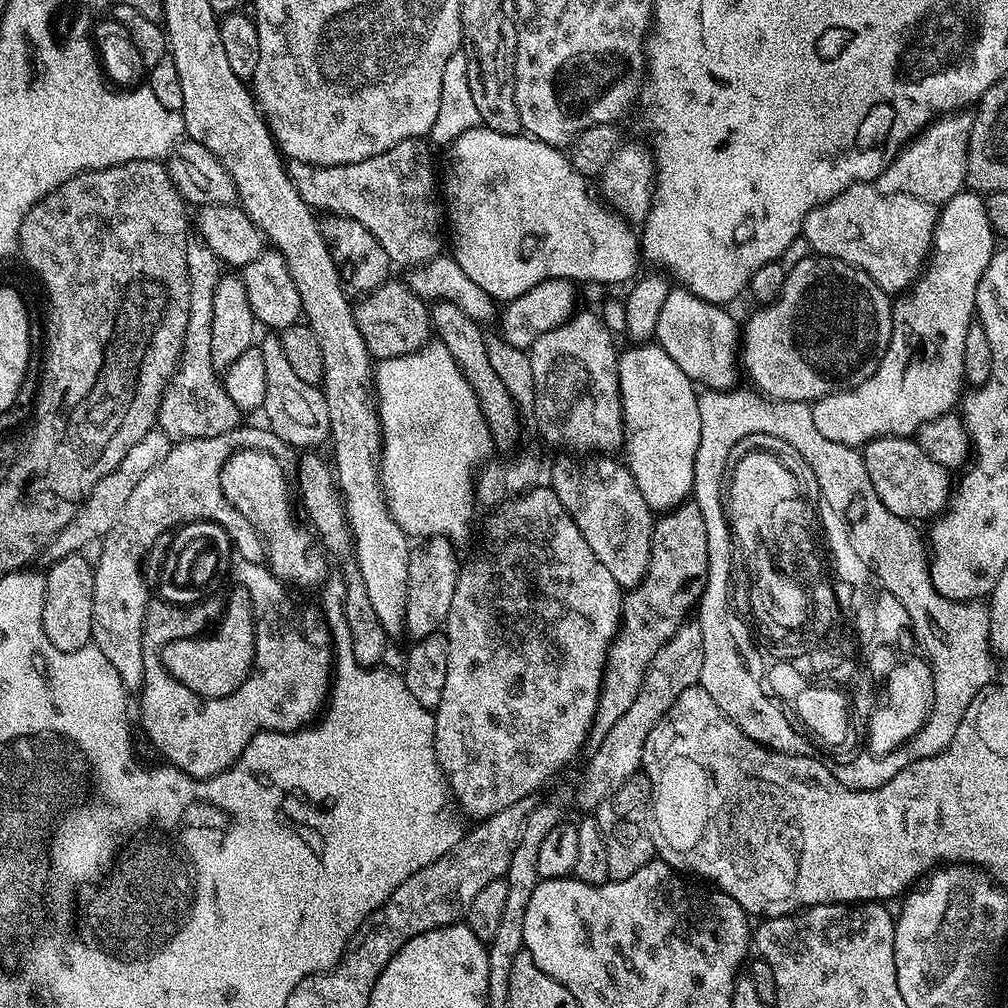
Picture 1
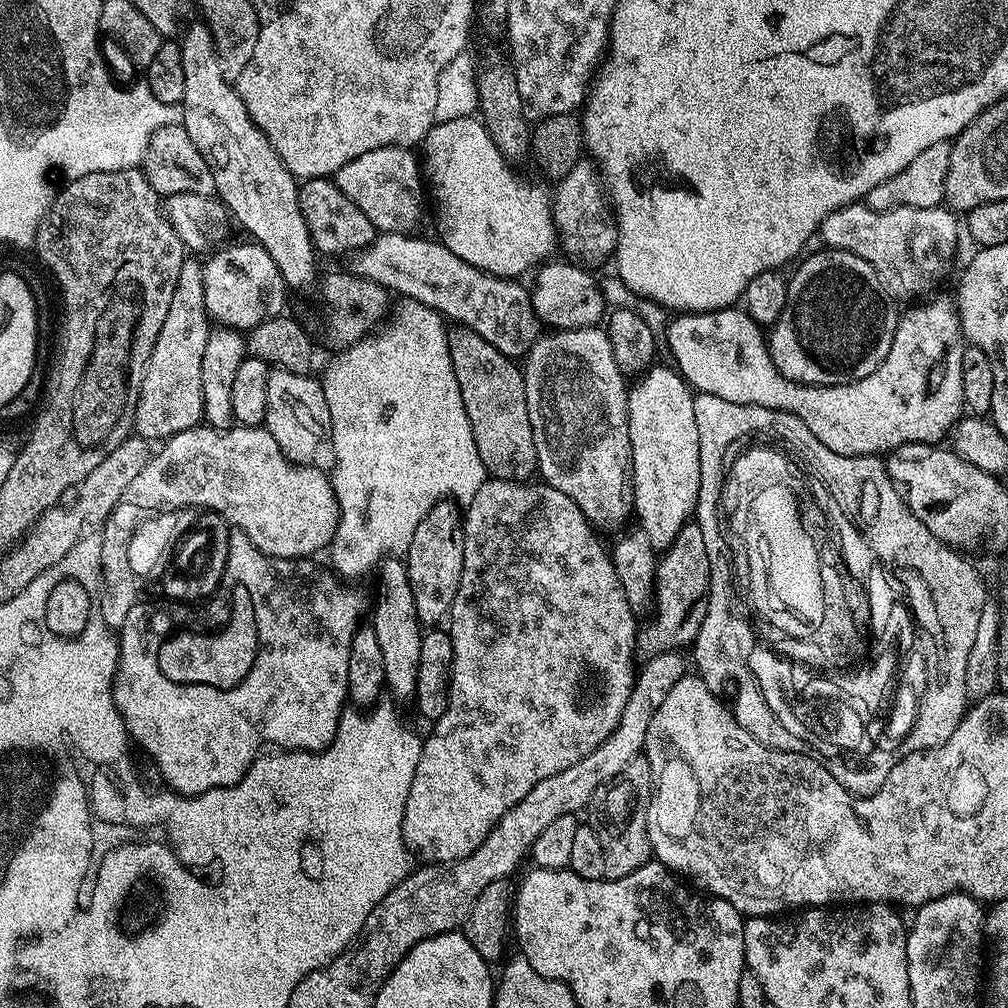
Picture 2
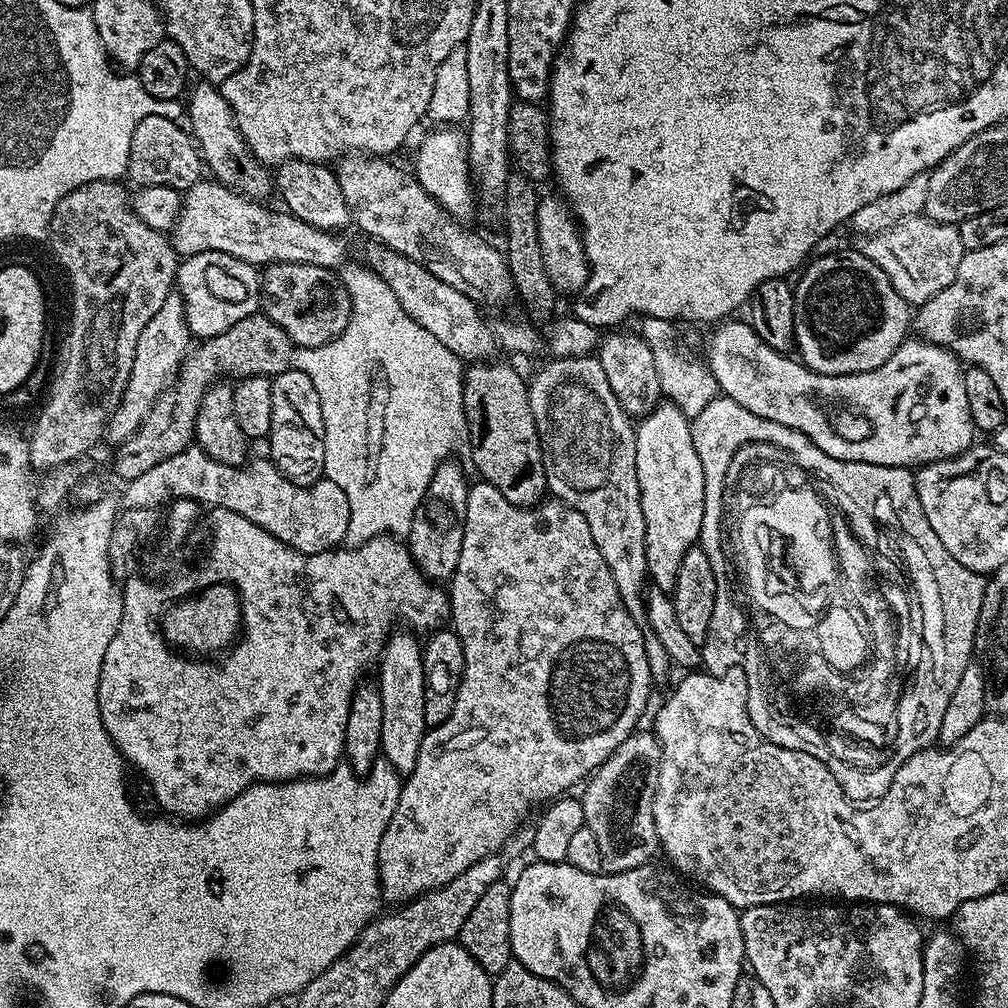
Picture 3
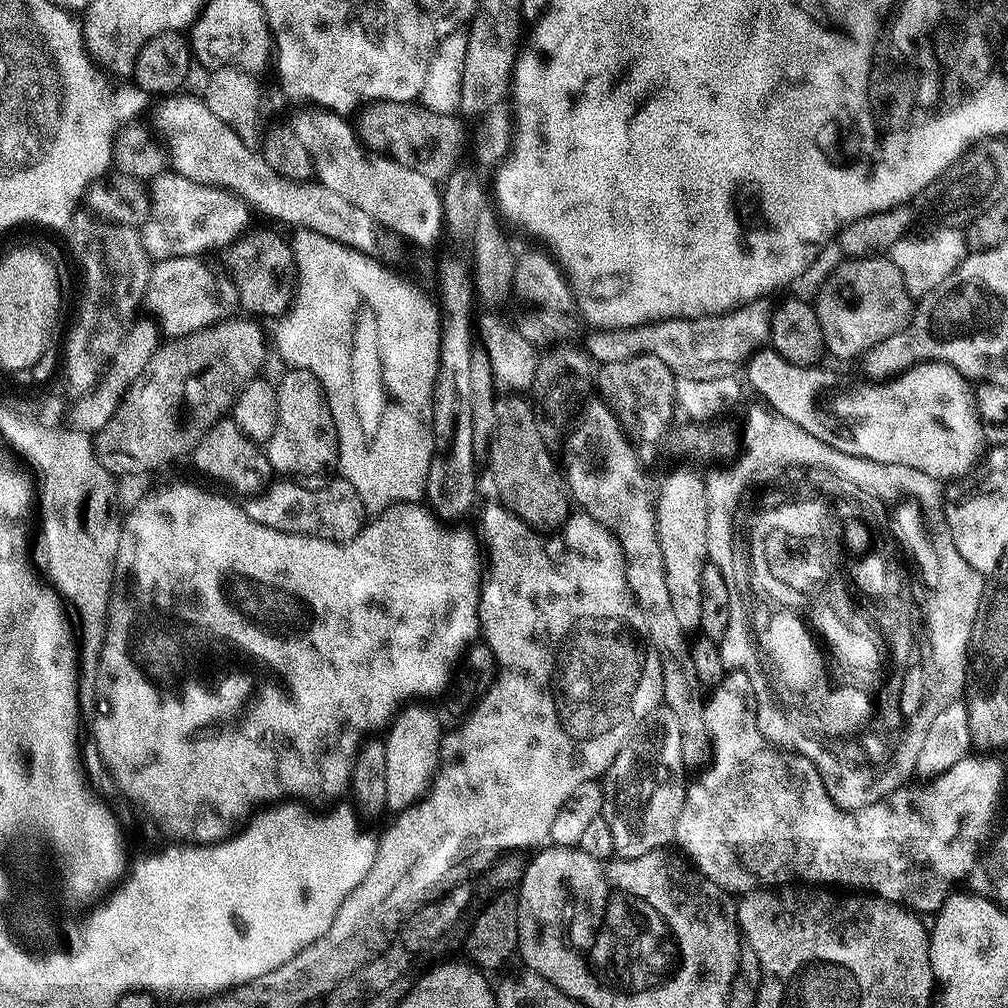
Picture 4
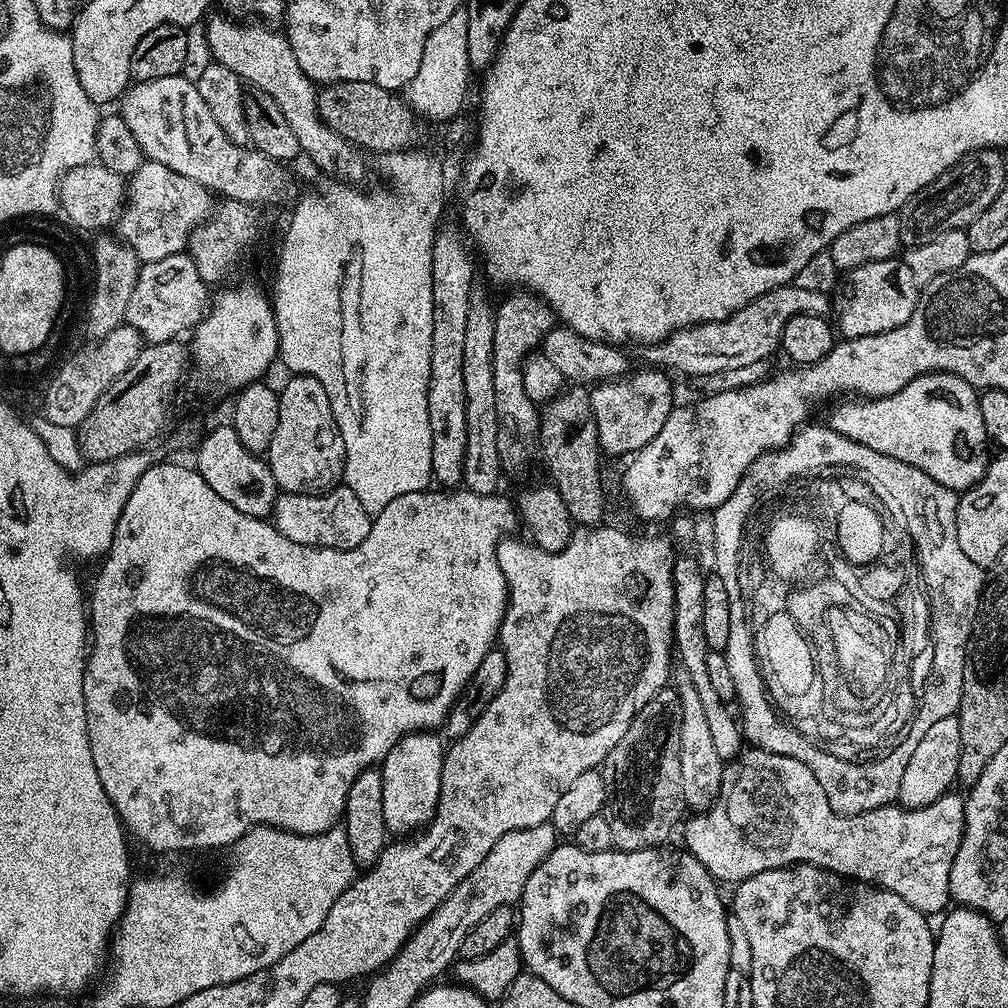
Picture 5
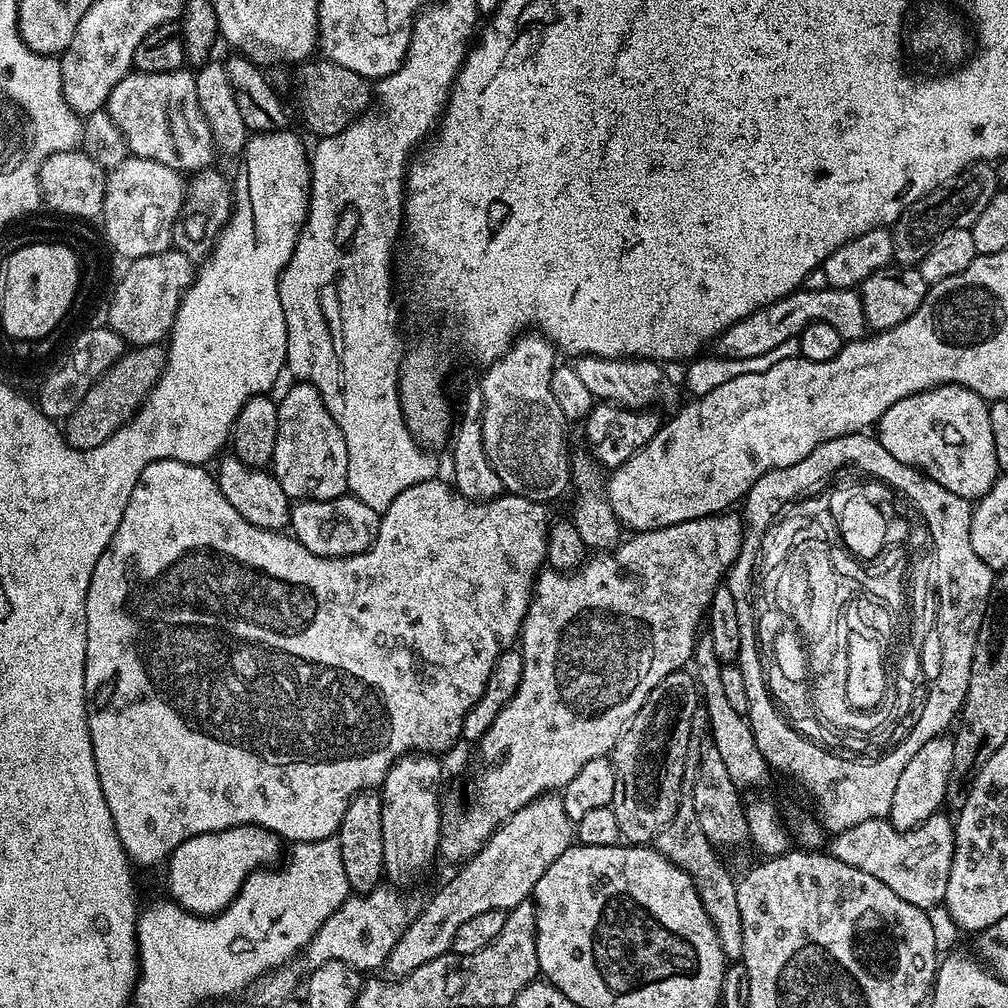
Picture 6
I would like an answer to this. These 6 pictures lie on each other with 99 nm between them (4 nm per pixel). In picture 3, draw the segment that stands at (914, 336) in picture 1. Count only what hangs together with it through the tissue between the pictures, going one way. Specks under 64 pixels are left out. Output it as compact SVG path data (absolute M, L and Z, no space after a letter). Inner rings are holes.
M909 338L890 354L890 358L882 365L869 372L859 372L858 374L846 374L845 376L831 376L830 374L818 374L811 372L807 366L799 362L792 364L793 357L785 354L780 360L732 360L732 392L729 397L734 402L748 400L746 410L750 414L758 414L758 418L770 418L770 422L782 422L784 426L790 426L790 430L798 430L818 446L830 458L839 460L849 460L850 462L866 462L874 466L890 466L891 468L911 469L913 466L921 464L937 464L940 460L955 460L957 456L967 453L973 447L974 429L970 418L970 406L966 406L966 382L964 381L964 368L962 361L950 351L937 344L932 344L923 338Z

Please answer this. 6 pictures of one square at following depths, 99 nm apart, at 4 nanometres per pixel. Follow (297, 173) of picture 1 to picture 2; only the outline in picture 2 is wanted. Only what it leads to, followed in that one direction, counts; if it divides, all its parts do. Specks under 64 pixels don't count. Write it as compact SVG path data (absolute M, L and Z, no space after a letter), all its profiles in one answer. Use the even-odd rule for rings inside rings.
M386 146L378 150L370 150L370 154L358 154L354 162L346 162L335 174L334 182L366 218L376 227L377 233L400 232L412 234L420 224L420 211L424 208L424 196L426 200L426 184L422 179L422 164L417 153L412 148L397 148L396 146Z

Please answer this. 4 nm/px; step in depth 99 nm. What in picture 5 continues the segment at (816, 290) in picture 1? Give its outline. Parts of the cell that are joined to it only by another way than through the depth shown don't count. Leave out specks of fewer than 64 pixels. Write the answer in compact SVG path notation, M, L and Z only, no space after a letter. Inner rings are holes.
M903 259L866 262L866 266L847 269L843 276L844 281L836 296L834 292L835 323L841 337L853 340L870 334L882 334L886 330L902 326L910 318L910 314L914 314L921 289L914 274L910 274L910 266L906 266Z

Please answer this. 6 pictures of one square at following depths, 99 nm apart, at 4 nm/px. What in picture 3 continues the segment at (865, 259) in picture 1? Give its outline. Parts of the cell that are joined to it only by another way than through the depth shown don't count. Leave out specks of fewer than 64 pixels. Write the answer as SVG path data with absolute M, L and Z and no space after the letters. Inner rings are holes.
M923 214L906 218L877 236L860 236L857 241L855 251L870 258L870 262L890 278L890 286L894 286L910 306L925 304L934 298L934 294L946 290L946 286L954 282L965 254L957 225L934 222Z

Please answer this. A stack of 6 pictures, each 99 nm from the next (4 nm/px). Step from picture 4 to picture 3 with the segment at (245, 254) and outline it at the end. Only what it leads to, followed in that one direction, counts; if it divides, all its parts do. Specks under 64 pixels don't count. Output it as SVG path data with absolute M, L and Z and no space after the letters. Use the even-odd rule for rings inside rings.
M277 263L262 272L262 308L292 339L296 348L317 348L346 330L352 303L346 286L333 269L309 264Z

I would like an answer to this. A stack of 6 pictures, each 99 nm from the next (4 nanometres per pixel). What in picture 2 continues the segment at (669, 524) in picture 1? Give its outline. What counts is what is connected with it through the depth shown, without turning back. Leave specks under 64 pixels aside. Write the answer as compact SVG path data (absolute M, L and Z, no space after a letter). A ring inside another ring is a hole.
M689 522L678 530L678 538L670 547L663 549L656 566L656 591L654 593L654 612L656 617L652 624L639 629L636 634L636 650L644 660L654 658L657 652L674 652L684 650L684 647L695 645L698 632L702 629L703 618L706 617L708 592L711 590L712 570L709 555L706 554L705 539L702 530L695 522Z

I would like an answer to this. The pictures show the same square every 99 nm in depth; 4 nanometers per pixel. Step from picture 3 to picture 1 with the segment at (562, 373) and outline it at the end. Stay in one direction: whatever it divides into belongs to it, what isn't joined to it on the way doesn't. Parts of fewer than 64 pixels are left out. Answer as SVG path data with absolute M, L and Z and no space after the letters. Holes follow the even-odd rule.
M577 311L564 325L542 334L530 349L534 366L534 410L536 428L548 444L561 444L584 454L616 454L624 447L624 415L618 382L618 347L604 321L595 311Z

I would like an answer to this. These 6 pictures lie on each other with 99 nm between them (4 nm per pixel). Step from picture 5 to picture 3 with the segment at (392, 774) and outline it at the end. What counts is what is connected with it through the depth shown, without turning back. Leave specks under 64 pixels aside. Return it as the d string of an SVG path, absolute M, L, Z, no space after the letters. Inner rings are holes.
M393 630L388 634L384 651L380 654L378 669L380 680L378 687L382 698L382 742L380 751L383 759L394 766L394 770L407 774L414 770L414 762L418 762L418 750L422 746L422 738L428 728L424 702L424 649L422 640L412 630Z

